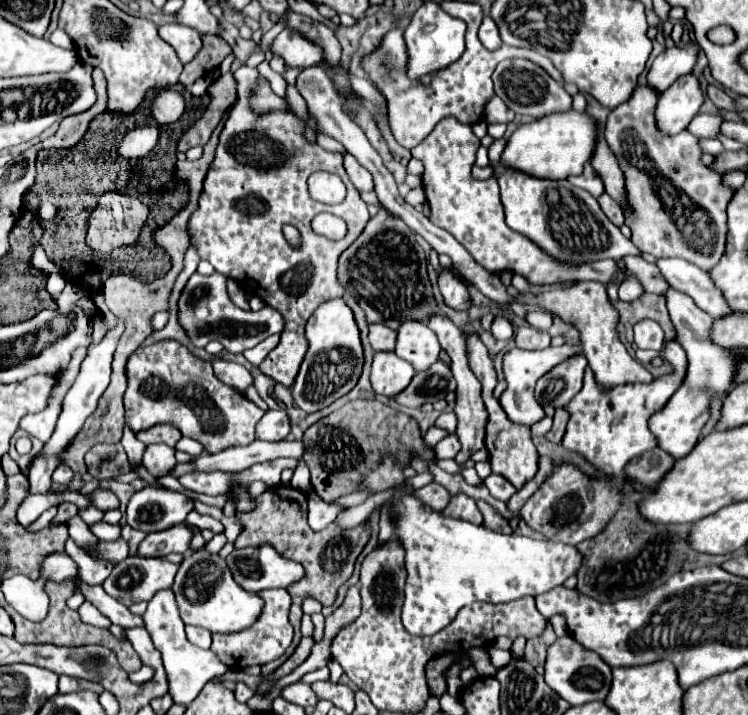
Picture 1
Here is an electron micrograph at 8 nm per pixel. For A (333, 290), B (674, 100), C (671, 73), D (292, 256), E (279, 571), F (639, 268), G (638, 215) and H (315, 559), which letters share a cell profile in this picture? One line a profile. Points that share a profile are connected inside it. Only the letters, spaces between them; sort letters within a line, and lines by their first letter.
A D
B
C
E
F
G
H

